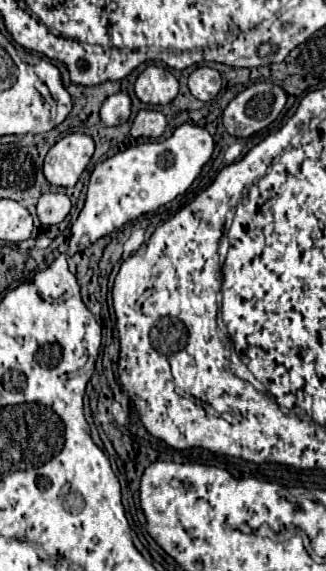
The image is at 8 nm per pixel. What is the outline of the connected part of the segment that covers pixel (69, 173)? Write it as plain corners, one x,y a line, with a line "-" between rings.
71,133
59,139
47,153
43,163
43,173
51,185
75,187
81,173
85,171
91,155
95,151
95,141
89,135

